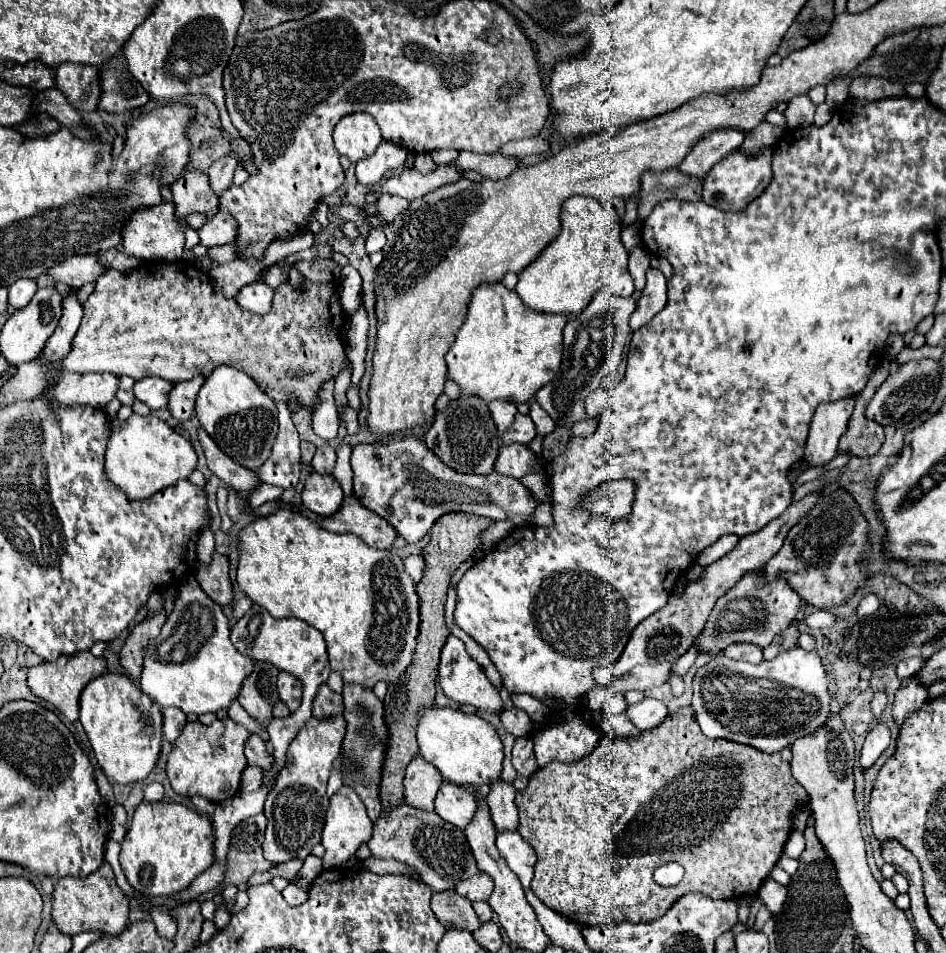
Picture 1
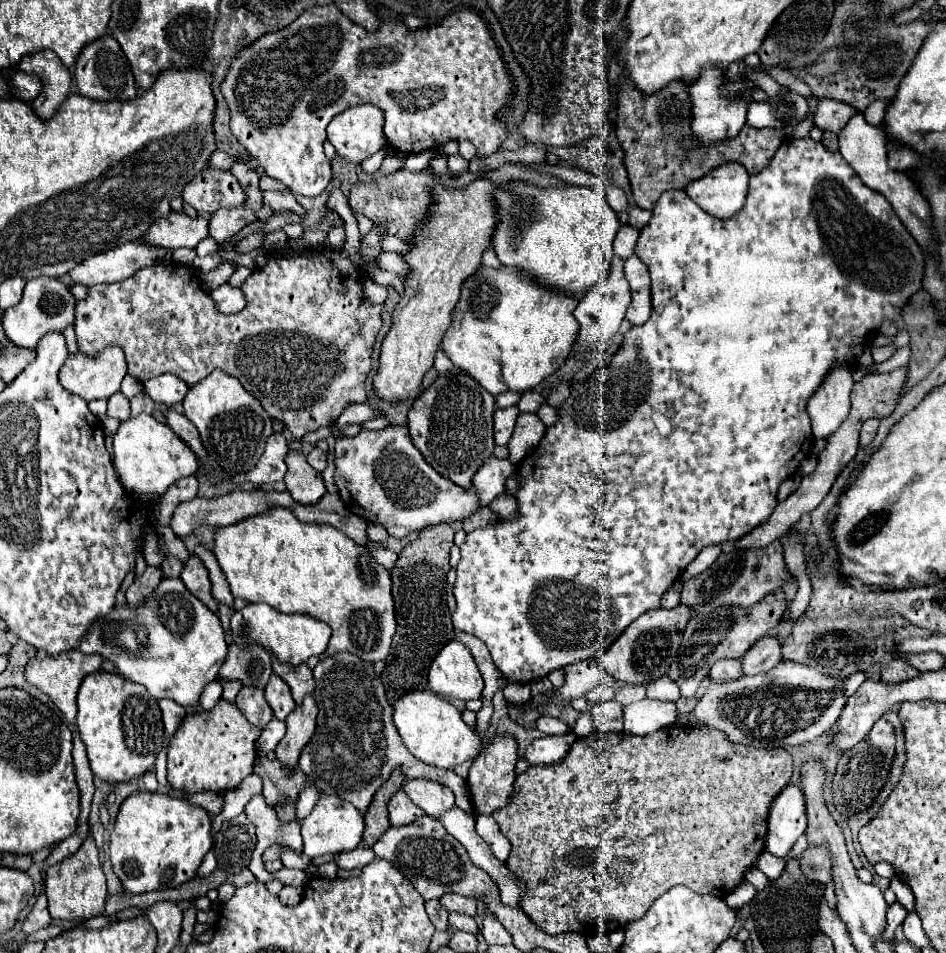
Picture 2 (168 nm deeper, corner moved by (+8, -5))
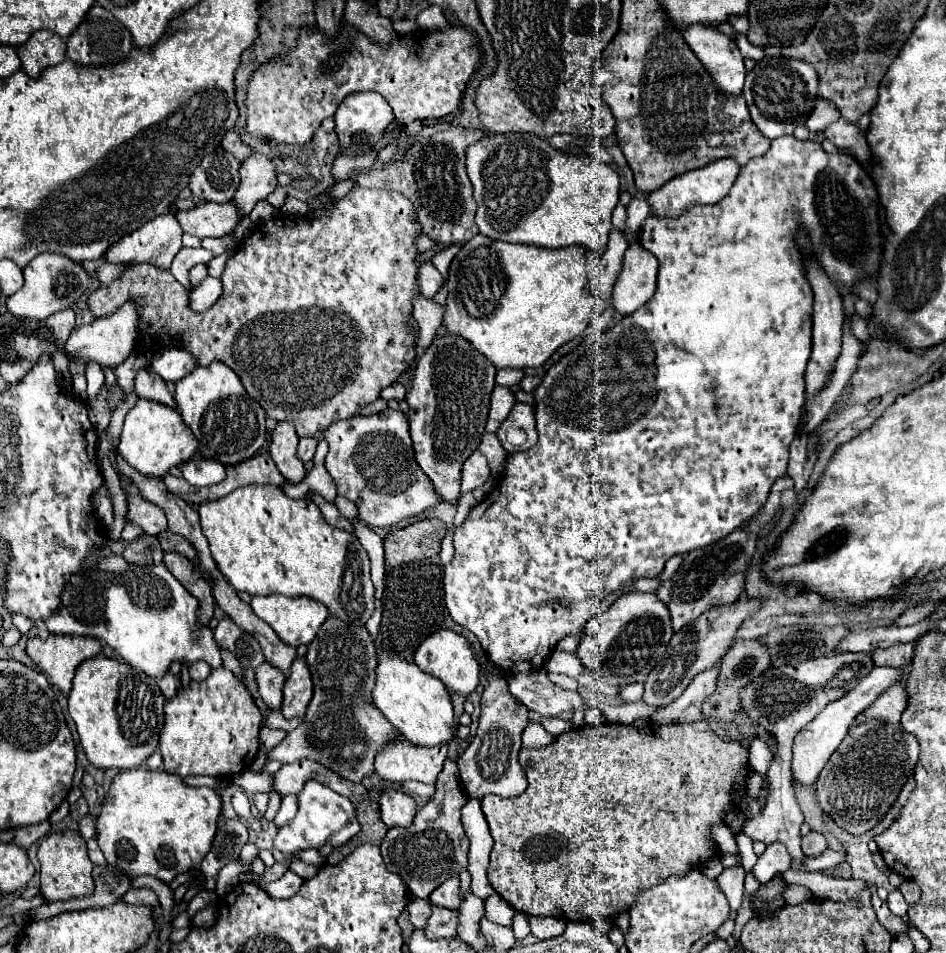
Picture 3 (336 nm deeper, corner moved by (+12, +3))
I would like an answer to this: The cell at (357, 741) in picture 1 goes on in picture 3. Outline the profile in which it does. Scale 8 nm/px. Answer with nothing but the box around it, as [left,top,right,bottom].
[251,616,403,784]

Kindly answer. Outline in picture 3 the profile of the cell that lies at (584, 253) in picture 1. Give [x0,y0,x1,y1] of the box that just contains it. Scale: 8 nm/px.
[467,134,619,258]

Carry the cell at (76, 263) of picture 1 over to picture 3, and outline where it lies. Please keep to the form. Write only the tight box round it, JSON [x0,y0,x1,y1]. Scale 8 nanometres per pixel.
[105,214,181,268]

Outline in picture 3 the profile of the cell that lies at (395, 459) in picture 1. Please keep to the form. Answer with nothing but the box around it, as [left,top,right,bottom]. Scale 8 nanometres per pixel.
[325,410,441,528]

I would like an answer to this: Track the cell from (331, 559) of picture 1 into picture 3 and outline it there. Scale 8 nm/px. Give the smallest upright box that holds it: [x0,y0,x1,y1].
[199,486,375,626]

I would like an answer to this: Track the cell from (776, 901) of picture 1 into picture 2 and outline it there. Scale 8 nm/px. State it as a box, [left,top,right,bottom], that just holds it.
[745,866,767,890]

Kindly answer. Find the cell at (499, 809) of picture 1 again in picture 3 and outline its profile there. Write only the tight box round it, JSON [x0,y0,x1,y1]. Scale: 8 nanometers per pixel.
[457,676,529,800]

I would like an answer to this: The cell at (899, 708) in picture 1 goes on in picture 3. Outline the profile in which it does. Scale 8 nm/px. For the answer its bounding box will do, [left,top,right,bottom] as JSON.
[871,642,915,666]

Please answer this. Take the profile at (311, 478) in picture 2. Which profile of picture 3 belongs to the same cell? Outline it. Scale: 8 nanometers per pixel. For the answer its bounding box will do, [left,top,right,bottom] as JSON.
[269,422,307,484]

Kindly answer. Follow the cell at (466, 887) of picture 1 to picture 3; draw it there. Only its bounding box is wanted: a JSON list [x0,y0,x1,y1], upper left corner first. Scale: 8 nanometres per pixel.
[429,876,461,910]

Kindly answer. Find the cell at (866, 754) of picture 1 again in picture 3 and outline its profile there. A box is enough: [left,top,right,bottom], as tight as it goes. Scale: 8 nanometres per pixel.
[815,682,919,834]

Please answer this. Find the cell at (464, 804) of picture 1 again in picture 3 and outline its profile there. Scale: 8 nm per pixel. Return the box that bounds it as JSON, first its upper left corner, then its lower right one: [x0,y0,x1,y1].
[375,740,447,784]

